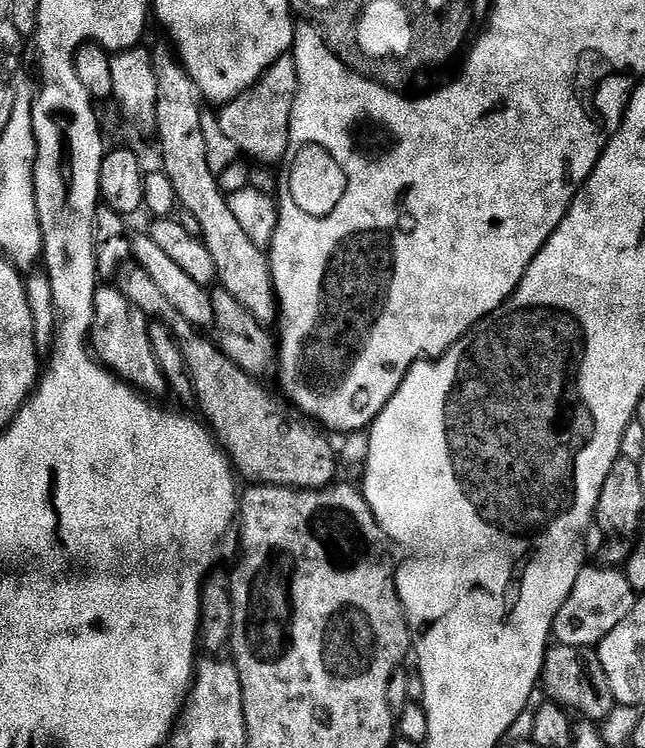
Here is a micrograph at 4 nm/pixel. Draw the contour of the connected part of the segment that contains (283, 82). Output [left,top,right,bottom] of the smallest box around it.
[220,54,298,166]

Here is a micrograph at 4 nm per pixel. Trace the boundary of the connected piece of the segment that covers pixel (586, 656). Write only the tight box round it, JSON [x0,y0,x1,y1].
[542,643,617,722]

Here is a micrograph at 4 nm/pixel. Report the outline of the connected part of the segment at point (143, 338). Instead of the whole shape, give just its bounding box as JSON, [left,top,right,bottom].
[90,286,169,398]

